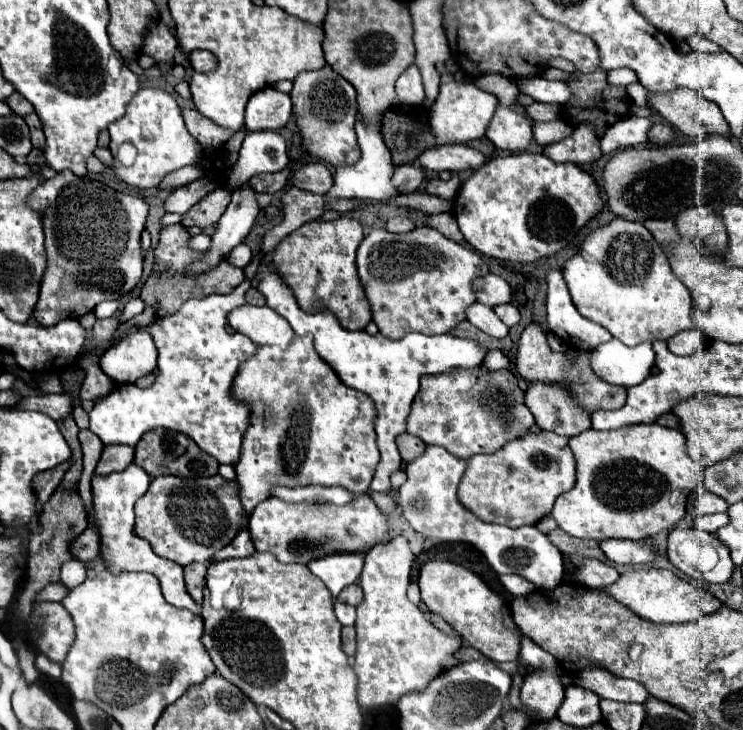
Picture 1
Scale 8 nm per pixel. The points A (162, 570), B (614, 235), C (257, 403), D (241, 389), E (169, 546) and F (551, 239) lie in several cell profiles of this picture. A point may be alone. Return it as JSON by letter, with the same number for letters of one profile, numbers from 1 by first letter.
{"A":1,"B":2,"C":3,"D":3,"E":4,"F":5}

